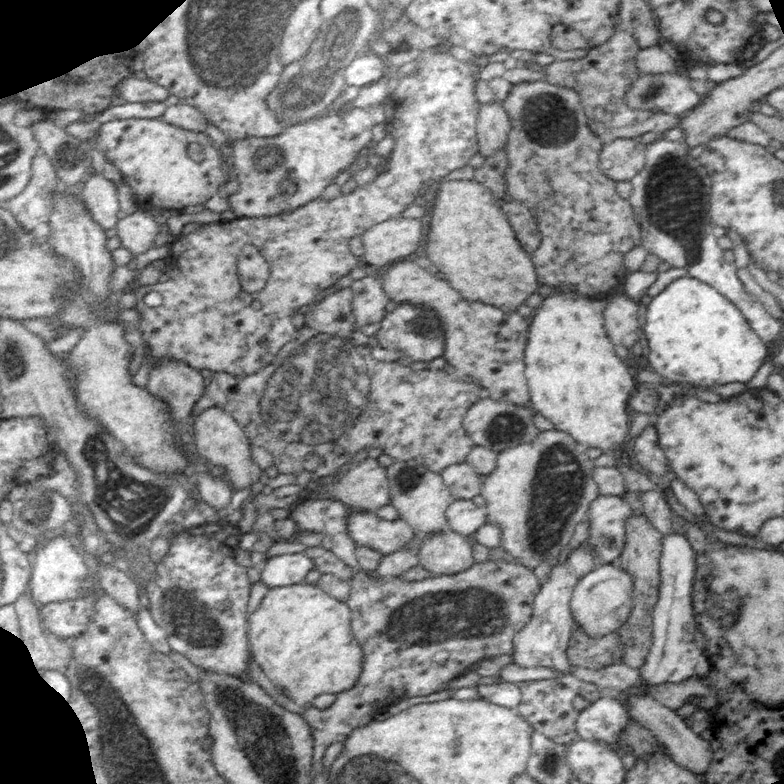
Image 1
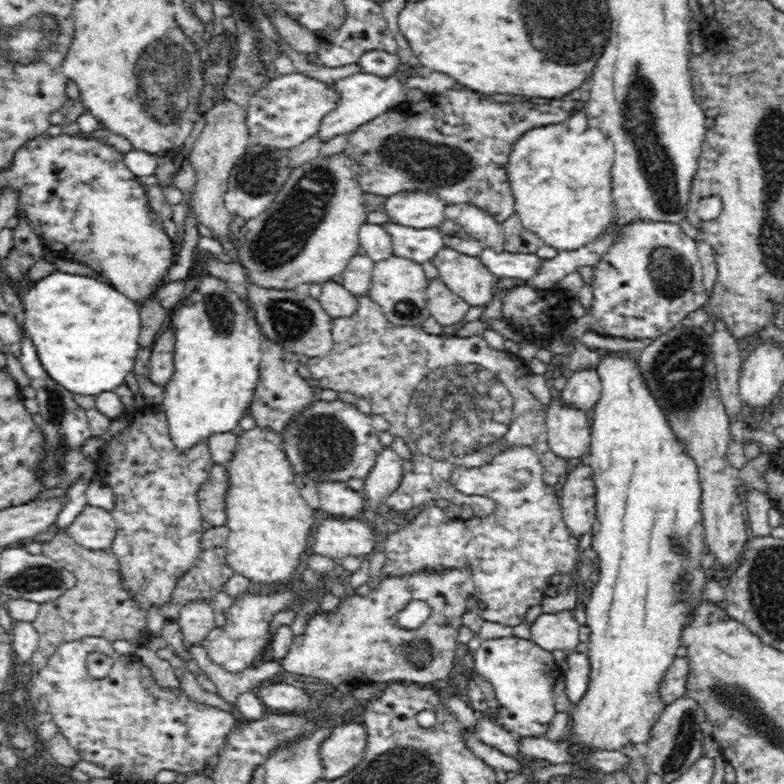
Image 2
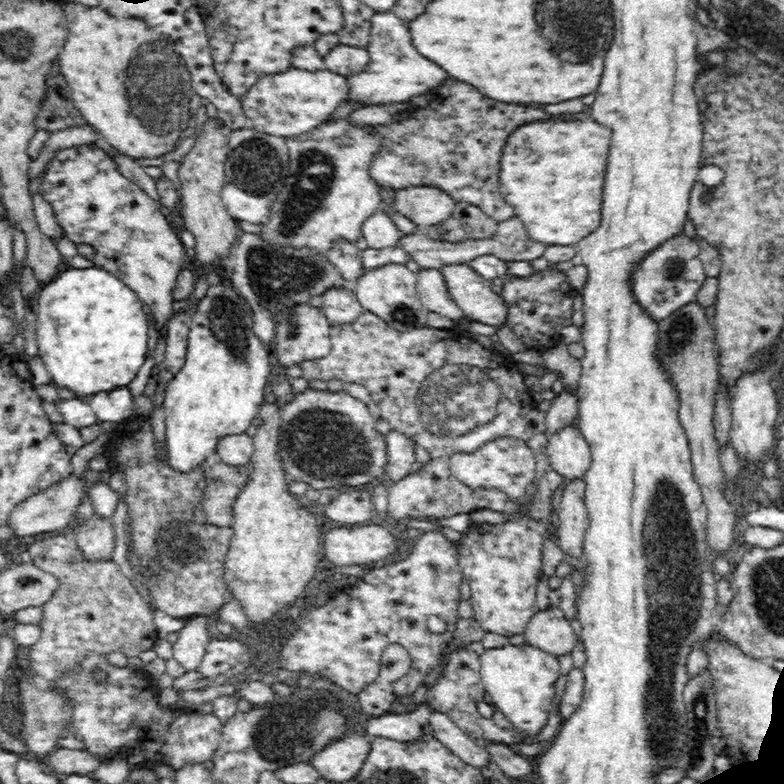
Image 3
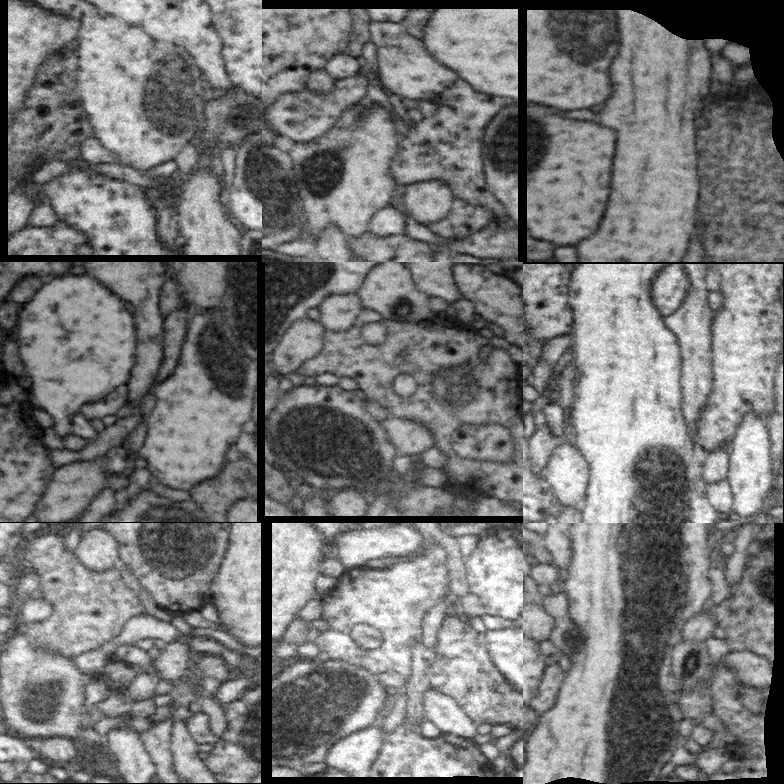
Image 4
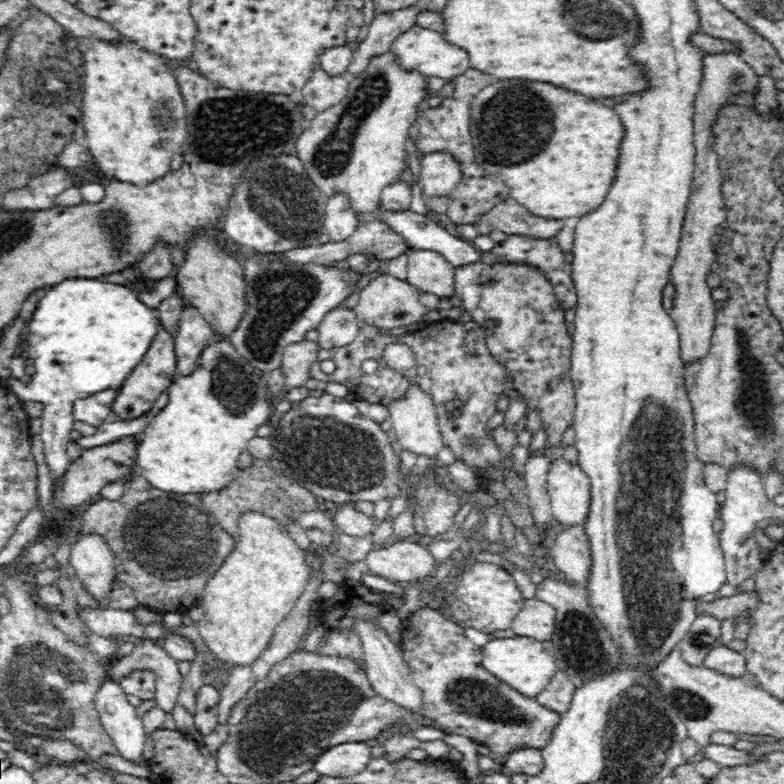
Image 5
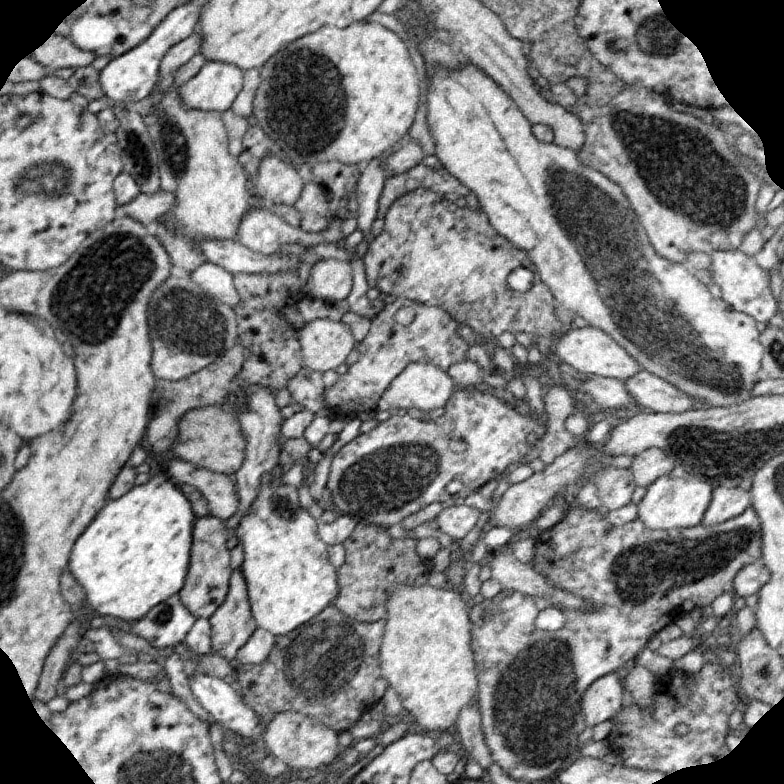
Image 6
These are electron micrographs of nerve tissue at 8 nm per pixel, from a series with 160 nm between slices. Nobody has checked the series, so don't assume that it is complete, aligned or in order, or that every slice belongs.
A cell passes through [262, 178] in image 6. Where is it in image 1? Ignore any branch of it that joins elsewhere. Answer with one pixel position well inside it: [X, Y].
[444, 552]

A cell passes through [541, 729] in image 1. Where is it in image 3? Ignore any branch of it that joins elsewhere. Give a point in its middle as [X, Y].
[356, 33]

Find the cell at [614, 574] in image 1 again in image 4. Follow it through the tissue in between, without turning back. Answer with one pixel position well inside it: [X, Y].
[304, 116]

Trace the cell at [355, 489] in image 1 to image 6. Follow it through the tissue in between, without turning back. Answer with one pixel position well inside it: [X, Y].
[333, 281]

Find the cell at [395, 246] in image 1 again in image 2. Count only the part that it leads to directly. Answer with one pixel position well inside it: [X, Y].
[335, 539]

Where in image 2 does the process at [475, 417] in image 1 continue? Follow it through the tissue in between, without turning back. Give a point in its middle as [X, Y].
[294, 320]

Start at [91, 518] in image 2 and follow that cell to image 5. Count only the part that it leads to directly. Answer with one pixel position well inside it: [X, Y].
[92, 558]

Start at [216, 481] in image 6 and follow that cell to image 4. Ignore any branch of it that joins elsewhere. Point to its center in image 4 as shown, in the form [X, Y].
[176, 323]

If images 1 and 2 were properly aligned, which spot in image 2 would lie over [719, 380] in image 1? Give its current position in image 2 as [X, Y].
[84, 281]

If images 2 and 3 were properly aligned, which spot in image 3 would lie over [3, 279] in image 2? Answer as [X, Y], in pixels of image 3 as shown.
[15, 271]

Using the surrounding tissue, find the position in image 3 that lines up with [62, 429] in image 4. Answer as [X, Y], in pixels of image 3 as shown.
[70, 426]

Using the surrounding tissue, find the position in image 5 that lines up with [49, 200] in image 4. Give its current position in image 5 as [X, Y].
[50, 207]

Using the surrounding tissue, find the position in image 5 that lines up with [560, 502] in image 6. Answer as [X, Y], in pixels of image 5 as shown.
[440, 590]

